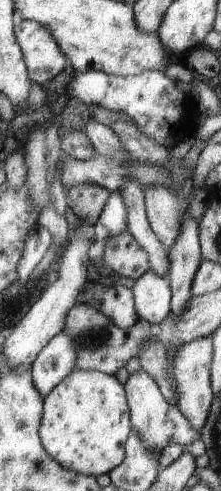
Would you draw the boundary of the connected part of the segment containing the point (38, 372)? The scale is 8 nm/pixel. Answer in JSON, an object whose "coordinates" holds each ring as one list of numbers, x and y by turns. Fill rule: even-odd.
{"coordinates":[[62,331,38,353,31,366,34,386,45,397,53,392,75,369,76,347,72,338]]}

